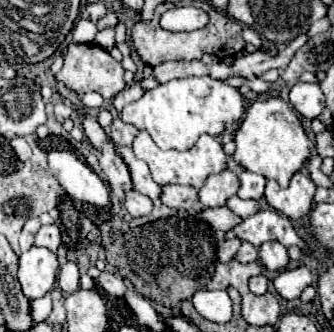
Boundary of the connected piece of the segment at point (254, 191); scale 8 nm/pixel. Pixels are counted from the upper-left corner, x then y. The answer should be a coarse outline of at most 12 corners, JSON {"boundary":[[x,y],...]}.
{"boundary":[[252,171],[240,173],[238,197],[260,201],[266,179]]}

